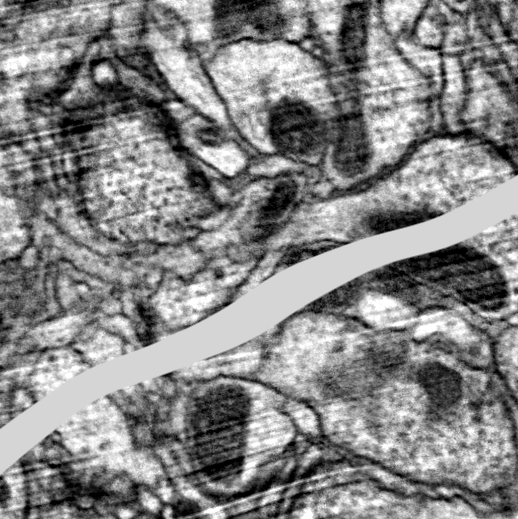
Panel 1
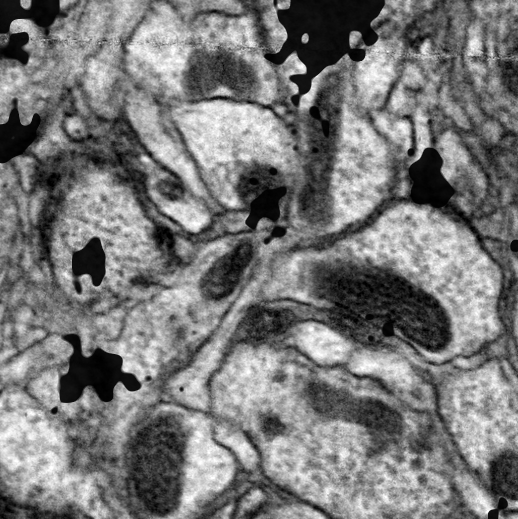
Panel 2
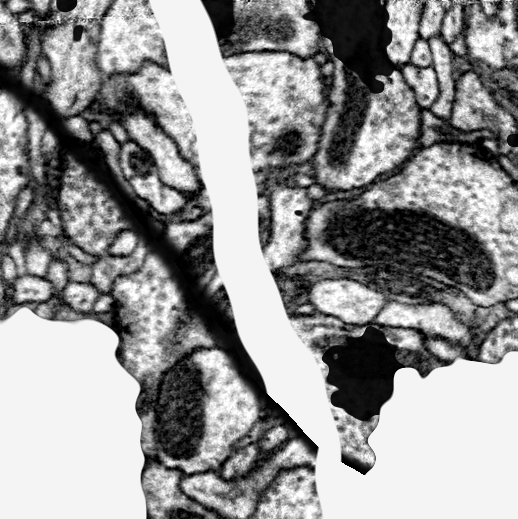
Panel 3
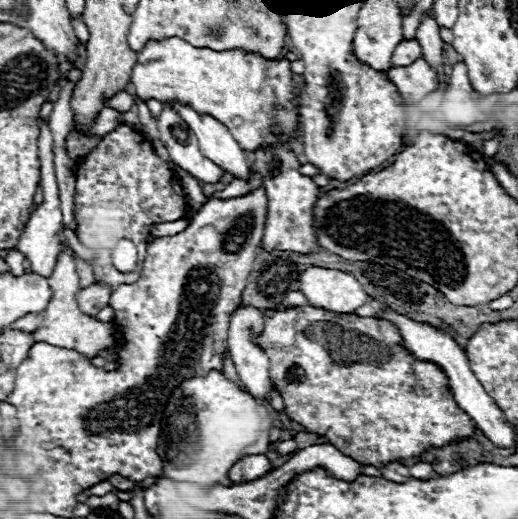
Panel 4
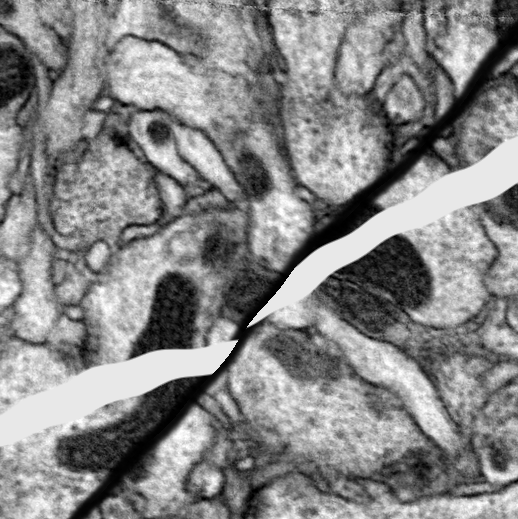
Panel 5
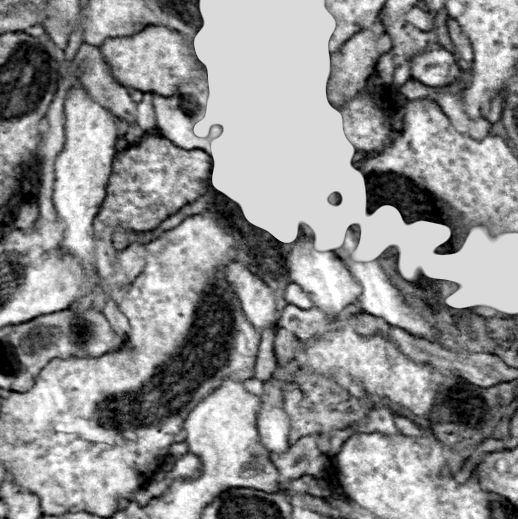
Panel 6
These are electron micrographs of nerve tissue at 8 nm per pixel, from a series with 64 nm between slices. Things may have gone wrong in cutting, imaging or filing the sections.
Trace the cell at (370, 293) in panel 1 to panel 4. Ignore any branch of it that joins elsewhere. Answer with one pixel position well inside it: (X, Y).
(334, 290)

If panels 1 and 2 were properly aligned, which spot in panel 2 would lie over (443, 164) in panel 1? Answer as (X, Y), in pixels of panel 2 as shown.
(408, 231)

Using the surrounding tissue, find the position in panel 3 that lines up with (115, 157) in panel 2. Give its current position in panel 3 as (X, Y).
(90, 136)

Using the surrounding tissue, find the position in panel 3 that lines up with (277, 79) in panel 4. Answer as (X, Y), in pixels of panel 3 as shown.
(301, 81)

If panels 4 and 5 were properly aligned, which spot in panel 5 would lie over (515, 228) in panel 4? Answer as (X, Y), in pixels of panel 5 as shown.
(486, 258)

